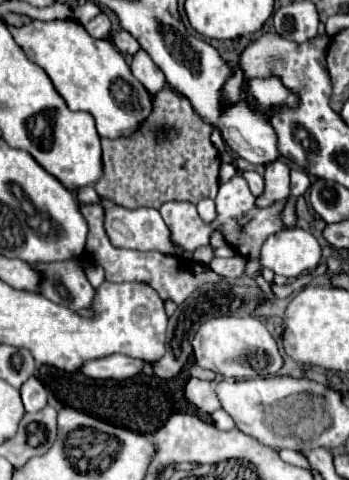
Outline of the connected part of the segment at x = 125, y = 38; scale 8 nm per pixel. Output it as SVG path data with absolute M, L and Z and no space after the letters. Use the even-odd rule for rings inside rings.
M113 30L111 38L113 38L115 48L117 48L121 54L129 54L129 56L133 56L133 54L137 54L139 48L141 48L139 42L137 42L127 30Z

